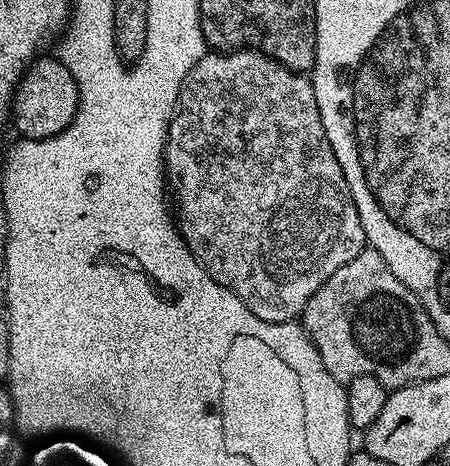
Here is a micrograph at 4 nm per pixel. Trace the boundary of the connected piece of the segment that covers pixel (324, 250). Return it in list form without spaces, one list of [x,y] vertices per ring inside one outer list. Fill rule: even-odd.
[[[211,50],[199,59],[179,91],[179,103],[167,131],[167,144],[163,148],[163,163],[170,187],[171,184],[175,187],[175,200],[180,204],[177,227],[189,250],[221,287],[237,294],[237,298],[245,302],[248,310],[265,322],[285,324],[302,317],[309,298],[313,298],[319,287],[334,272],[341,270],[345,262],[357,258],[359,251],[367,244],[357,206],[345,182],[345,174],[337,162],[337,154],[333,154],[333,146],[329,146],[329,138],[321,122],[321,110],[317,106],[317,94],[311,84],[311,76],[286,68],[284,64],[279,64],[272,56],[266,56],[263,52]]]

